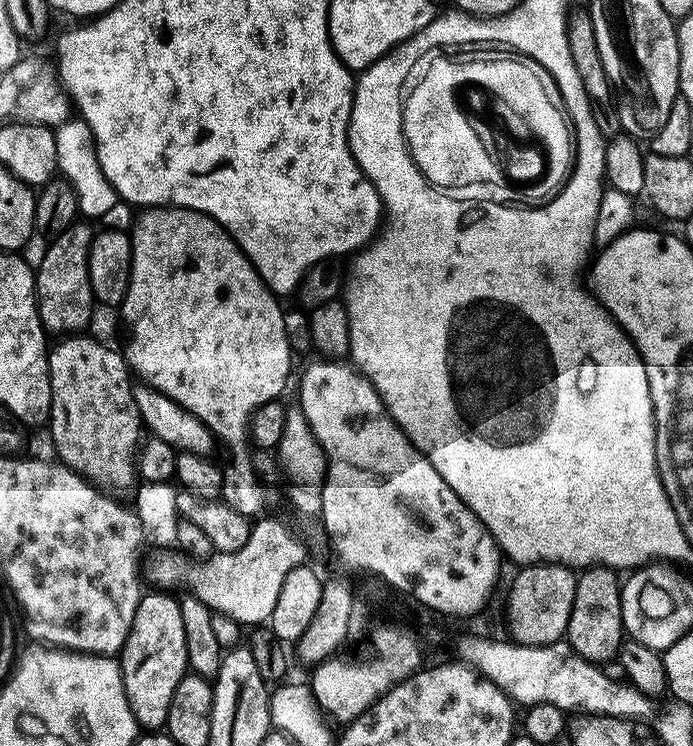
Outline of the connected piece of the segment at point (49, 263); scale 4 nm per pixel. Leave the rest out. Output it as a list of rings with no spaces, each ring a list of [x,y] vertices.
[[[77,222],[71,224],[60,236],[49,243],[36,274],[36,309],[40,315],[40,323],[49,333],[80,334],[85,331],[90,322],[90,314],[96,307],[96,295],[90,286],[90,246],[94,228],[91,223]]]

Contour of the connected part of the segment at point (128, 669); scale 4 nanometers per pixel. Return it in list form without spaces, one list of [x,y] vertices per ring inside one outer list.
[[[151,591],[141,595],[131,634],[118,660],[118,675],[124,679],[124,693],[137,725],[144,730],[160,730],[168,723],[174,690],[178,690],[178,682],[182,682],[189,667],[180,601],[171,596],[171,591]]]

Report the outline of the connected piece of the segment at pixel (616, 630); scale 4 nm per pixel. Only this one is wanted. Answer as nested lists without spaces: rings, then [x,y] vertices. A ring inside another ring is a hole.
[[[588,566],[576,577],[574,606],[570,610],[566,642],[582,658],[593,662],[612,660],[626,636],[622,618],[622,598],[620,597],[622,580],[621,577],[616,576],[619,576],[617,569]]]

